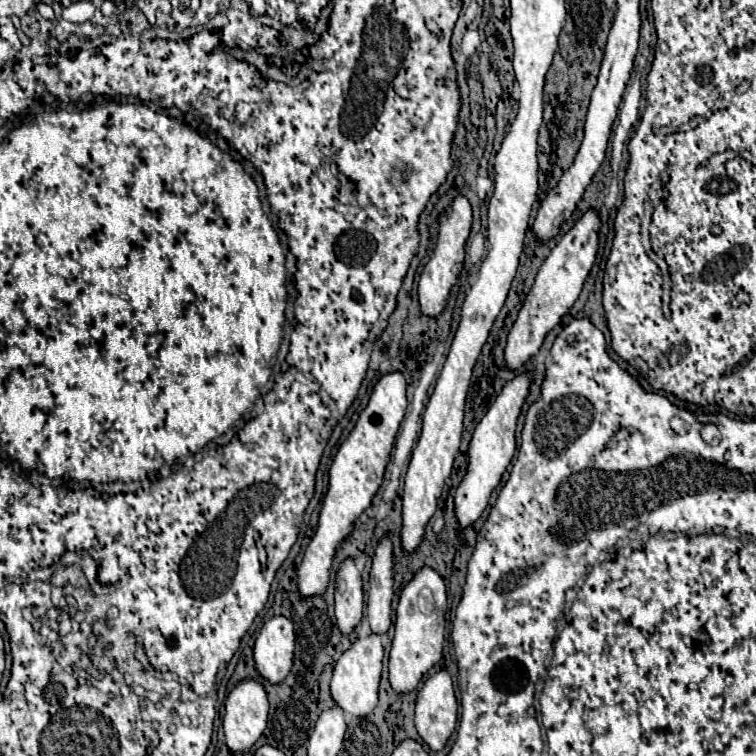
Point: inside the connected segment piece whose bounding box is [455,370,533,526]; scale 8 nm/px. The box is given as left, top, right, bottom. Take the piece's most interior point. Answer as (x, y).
(493, 444)

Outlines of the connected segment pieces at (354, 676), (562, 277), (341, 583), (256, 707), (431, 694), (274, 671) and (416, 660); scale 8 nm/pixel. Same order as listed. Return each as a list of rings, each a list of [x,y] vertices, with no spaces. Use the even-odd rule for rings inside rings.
[[[371,634],[365,640],[357,640],[335,664],[333,680],[331,680],[331,698],[335,706],[349,712],[351,716],[365,718],[377,706],[377,690],[381,680],[381,660],[383,660],[383,646],[381,638]]]
[[[589,208],[575,222],[575,226],[567,234],[563,234],[559,244],[551,250],[551,254],[543,262],[543,266],[537,274],[537,280],[535,280],[531,292],[527,294],[525,304],[509,332],[509,338],[507,338],[505,362],[509,368],[519,368],[531,356],[535,356],[543,338],[547,336],[547,332],[559,324],[561,316],[567,314],[569,308],[573,306],[573,302],[579,298],[583,282],[587,280],[587,276],[595,264],[595,256],[599,250],[599,230],[601,230],[599,208]]]
[[[345,560],[335,580],[335,616],[343,636],[349,636],[363,618],[361,574],[353,560]]]
[[[243,680],[225,702],[223,732],[231,752],[247,752],[267,728],[269,702],[263,686]]]
[[[441,670],[433,674],[421,688],[415,708],[415,726],[423,742],[441,752],[457,726],[457,698],[451,676]]]
[[[275,616],[269,622],[265,622],[253,648],[255,668],[261,674],[261,678],[265,678],[273,686],[281,684],[291,672],[293,656],[295,656],[293,624],[283,616]]]
[[[425,566],[413,576],[413,580],[403,588],[399,596],[395,638],[389,652],[389,682],[397,694],[413,692],[419,686],[421,678],[441,662],[445,642],[445,614],[447,594],[443,578]]]

